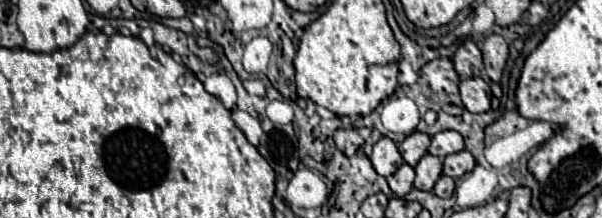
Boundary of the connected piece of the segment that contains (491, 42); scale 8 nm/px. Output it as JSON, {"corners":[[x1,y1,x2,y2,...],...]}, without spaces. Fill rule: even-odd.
{"corners":[[489,35,481,43,481,51,483,51,485,71,487,71,489,79,495,81,495,83,499,83,503,67,505,67,507,57,509,57,509,47,507,47,505,39,501,35]]}

